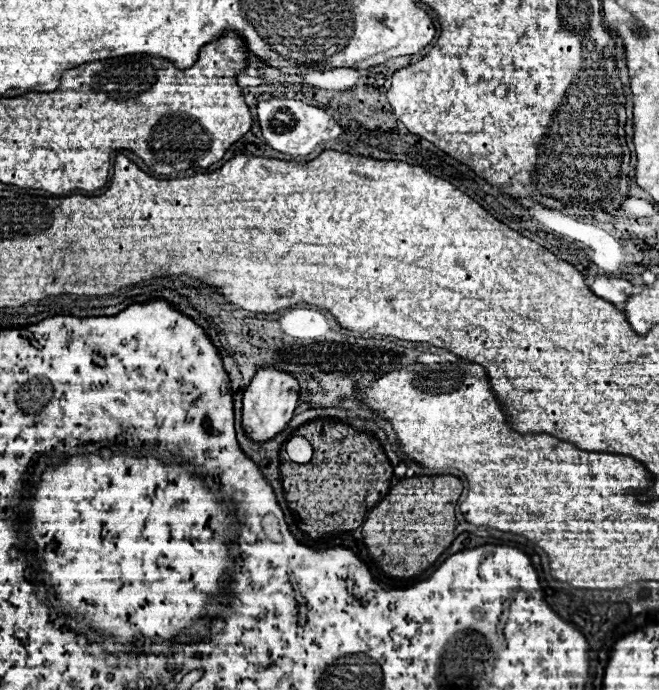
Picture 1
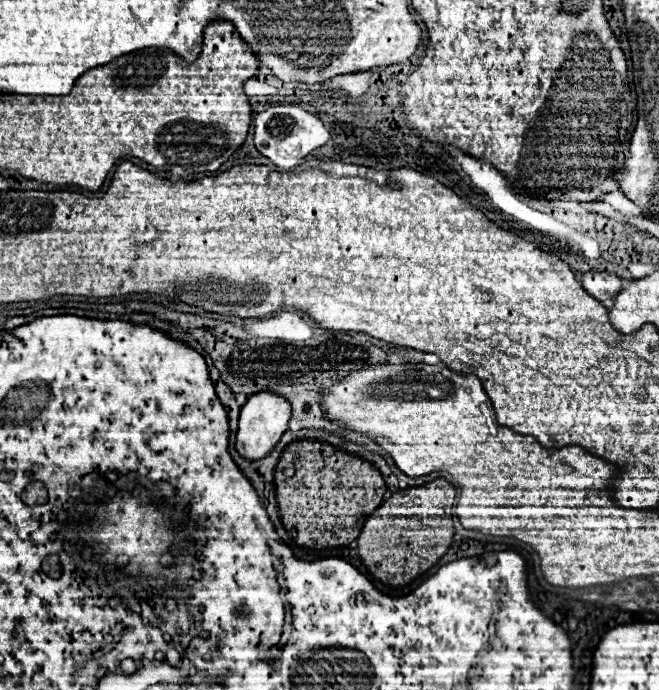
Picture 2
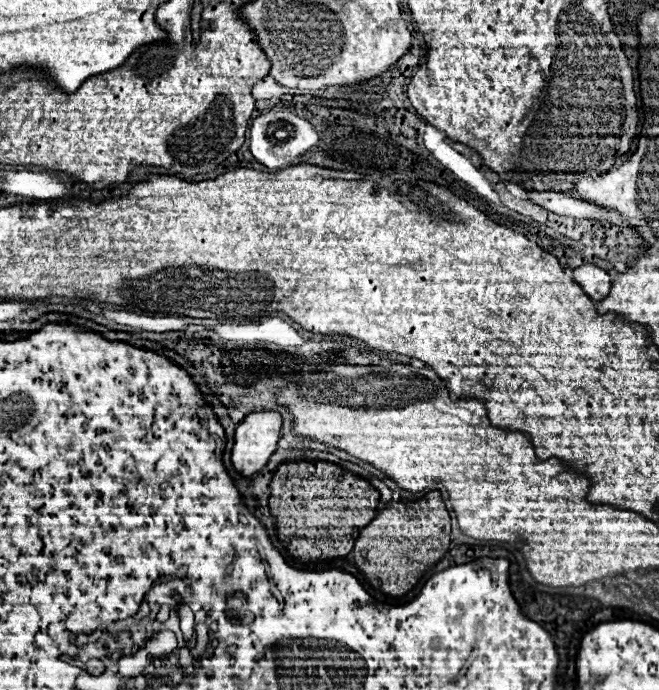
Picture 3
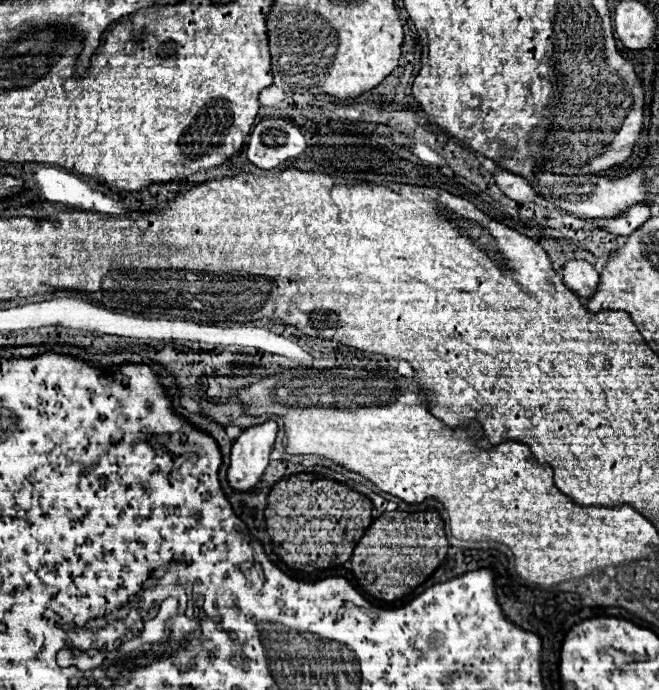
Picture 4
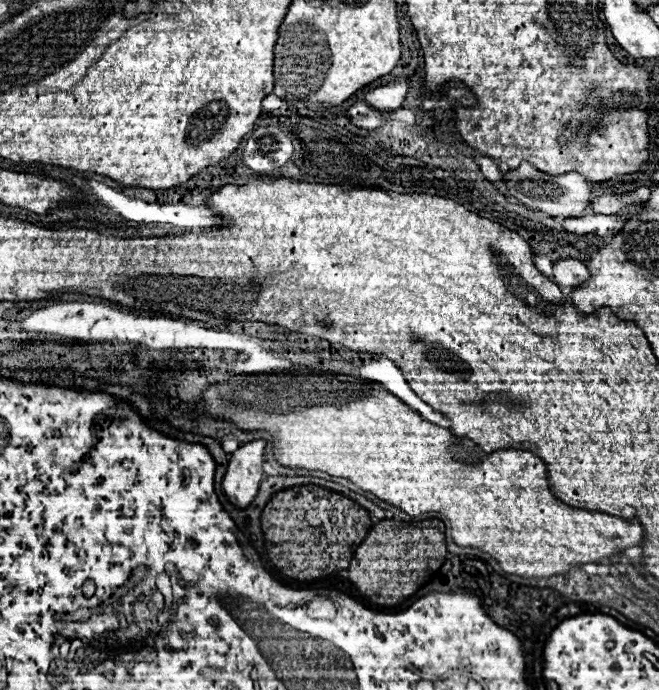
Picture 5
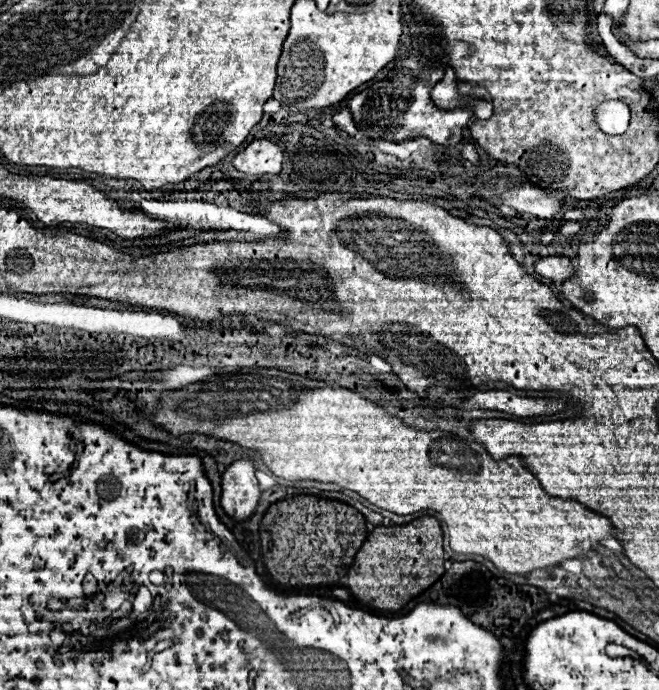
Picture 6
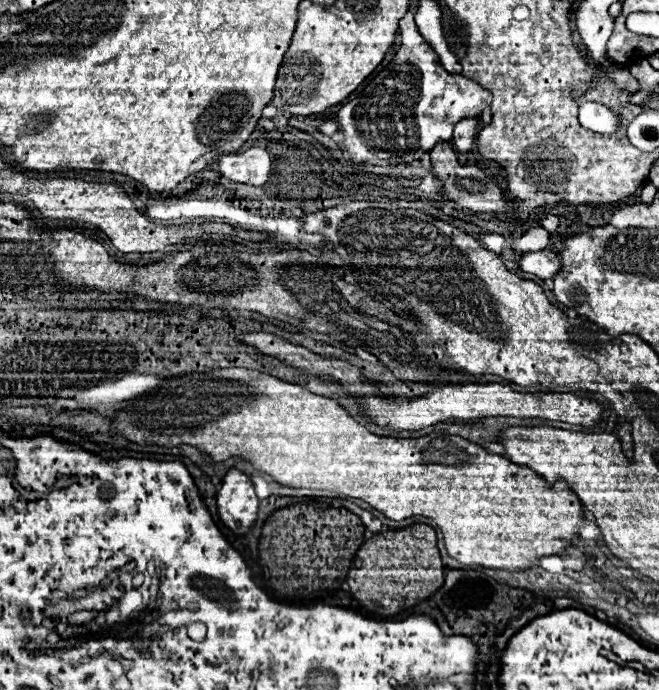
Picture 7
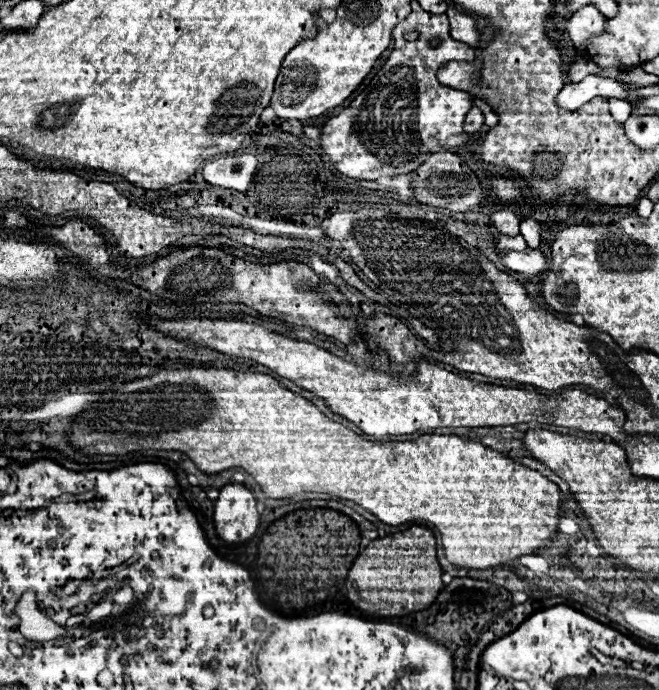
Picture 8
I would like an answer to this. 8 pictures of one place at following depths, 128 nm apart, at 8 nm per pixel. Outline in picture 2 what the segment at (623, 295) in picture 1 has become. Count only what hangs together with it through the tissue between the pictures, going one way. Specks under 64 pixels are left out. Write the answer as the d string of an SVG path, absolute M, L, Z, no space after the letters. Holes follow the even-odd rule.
M586 272L580 276L580 280L584 290L600 302L616 298L616 294L624 288L624 280L608 272Z

